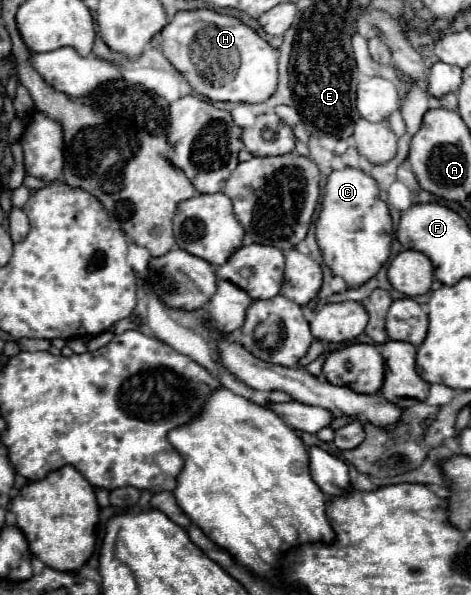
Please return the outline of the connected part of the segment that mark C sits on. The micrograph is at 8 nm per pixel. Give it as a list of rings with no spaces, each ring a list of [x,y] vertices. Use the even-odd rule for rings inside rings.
[[[349,166],[327,176],[321,214],[315,224],[315,236],[323,260],[333,274],[341,276],[351,288],[371,280],[391,254],[391,232],[393,226],[389,208],[379,196],[375,178],[359,168]]]

